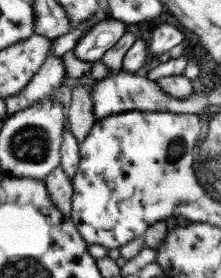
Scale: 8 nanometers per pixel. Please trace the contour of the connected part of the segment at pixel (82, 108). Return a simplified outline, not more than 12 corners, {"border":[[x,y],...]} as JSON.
{"border":[[72,88],[68,124],[81,144],[98,121],[94,98]]}

